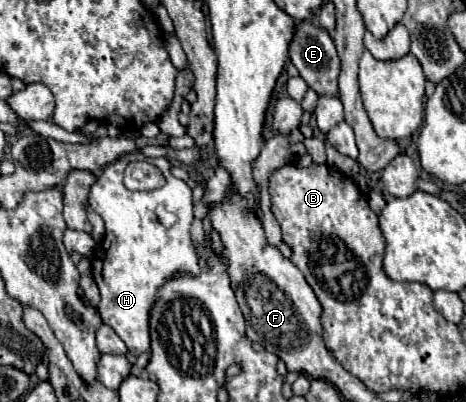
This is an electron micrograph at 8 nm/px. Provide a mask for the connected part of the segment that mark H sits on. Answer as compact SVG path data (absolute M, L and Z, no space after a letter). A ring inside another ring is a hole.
M131 152L121 158L117 158L113 164L109 164L103 174L97 178L97 182L91 186L89 192L89 204L91 208L103 218L105 222L105 236L103 242L99 244L99 252L93 256L93 278L99 286L101 292L101 302L97 306L101 320L109 324L117 336L127 344L127 350L133 356L139 356L143 352L149 352L149 308L155 300L155 292L161 284L165 284L169 278L175 274L197 274L199 264L197 264L197 252L189 236L189 226L193 222L193 204L191 204L191 188L183 182L171 176L169 172L171 162L167 158L147 158L141 152ZM135 160L145 160L151 162L161 170L165 176L165 186L151 190L151 192L131 192L123 186L123 172L129 162ZM163 206L167 212L175 214L175 222L171 226L165 226L157 214L157 208Z

